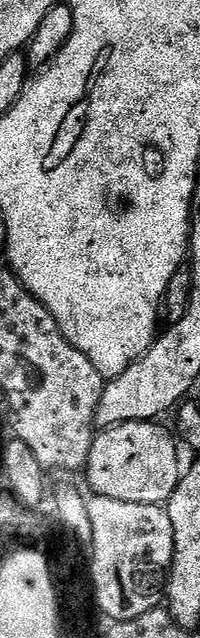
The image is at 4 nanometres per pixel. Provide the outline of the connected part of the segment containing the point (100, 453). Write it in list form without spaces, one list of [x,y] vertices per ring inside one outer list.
[[[156,421],[147,423],[123,423],[117,427],[101,430],[92,440],[90,457],[86,468],[88,483],[95,494],[110,497],[114,501],[134,501],[134,505],[164,505],[174,493],[182,474],[182,462],[176,452],[173,432],[167,431]]]

